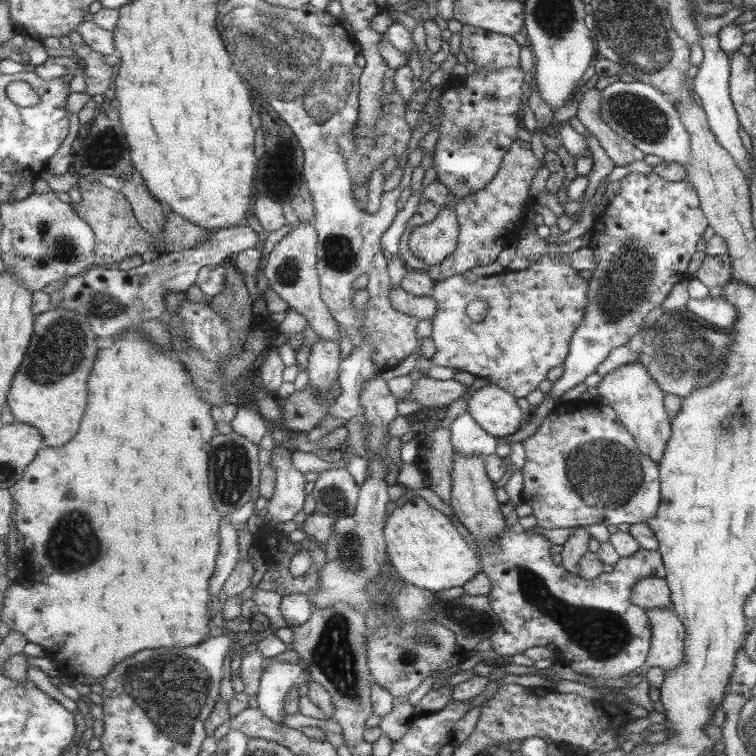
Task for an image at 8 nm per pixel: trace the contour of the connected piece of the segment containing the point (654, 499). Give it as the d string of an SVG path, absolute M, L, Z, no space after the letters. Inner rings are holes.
M569 402L563 404L559 408L554 408L541 421L536 431L520 443L523 445L525 452L525 463L521 467L522 473L522 489L520 492L521 502L531 506L531 514L536 520L536 525L541 528L575 528L584 527L587 524L603 524L603 526L611 526L611 524L635 524L643 523L647 518L653 518L657 512L657 502L660 502L660 480L657 480L657 464L651 462L651 458L643 456L639 448L637 448L636 440L628 430L625 430L623 423L619 421L616 412L612 410L606 403L596 403L585 405L583 402Z

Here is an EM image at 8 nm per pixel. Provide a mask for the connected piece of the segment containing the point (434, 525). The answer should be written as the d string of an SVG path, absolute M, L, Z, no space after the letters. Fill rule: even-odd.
M414 494L388 514L384 521L384 542L392 570L399 579L432 593L464 585L482 568L473 549L461 538L449 517L433 510Z

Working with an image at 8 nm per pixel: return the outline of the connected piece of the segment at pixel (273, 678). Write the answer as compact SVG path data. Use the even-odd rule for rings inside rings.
M300 662L269 664L260 674L257 708L275 724L282 724L281 720L286 715L283 713L283 702L287 691L307 679L306 667Z

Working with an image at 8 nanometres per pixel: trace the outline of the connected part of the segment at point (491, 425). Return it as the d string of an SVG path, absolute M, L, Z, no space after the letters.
M490 381L467 399L466 406L479 427L495 438L513 434L523 418L513 395Z

